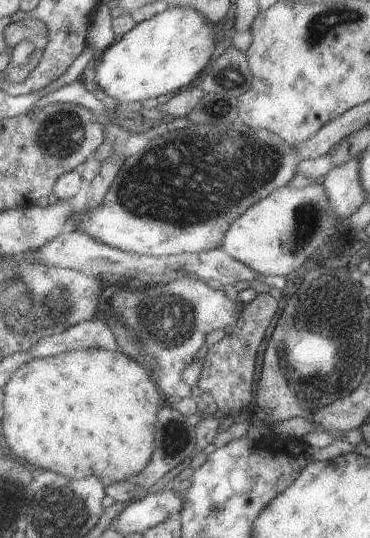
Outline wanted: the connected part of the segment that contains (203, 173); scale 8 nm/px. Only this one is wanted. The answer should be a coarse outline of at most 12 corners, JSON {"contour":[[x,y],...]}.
{"contour":[[192,125],[125,160],[78,231],[147,256],[222,248],[296,177],[267,129]]}

